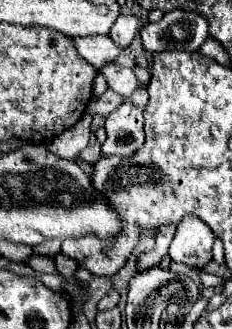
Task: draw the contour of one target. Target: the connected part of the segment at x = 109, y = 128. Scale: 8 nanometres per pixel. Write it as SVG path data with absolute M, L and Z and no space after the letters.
M130 99L106 117L104 129L108 133L108 139L102 145L104 157L132 157L132 153L144 147L144 115Z

